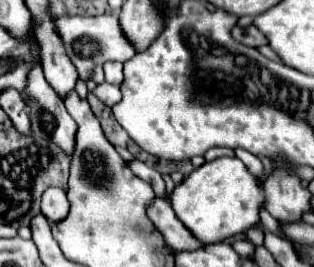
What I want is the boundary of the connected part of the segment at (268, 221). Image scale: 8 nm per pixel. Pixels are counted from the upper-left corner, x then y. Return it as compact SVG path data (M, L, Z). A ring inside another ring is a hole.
M262 208L262 209L260 210L260 214L259 214L259 215L260 215L260 222L264 225L264 227L265 227L268 231L270 231L270 232L272 232L272 233L274 233L274 234L276 234L276 235L284 238L284 239L287 239L287 241L290 241L291 243L293 243L293 245L295 245L295 241L291 241L290 239L288 239L288 238L281 232L278 221L277 221L276 219L274 219L274 218L271 216L271 214L270 214L265 208Z

